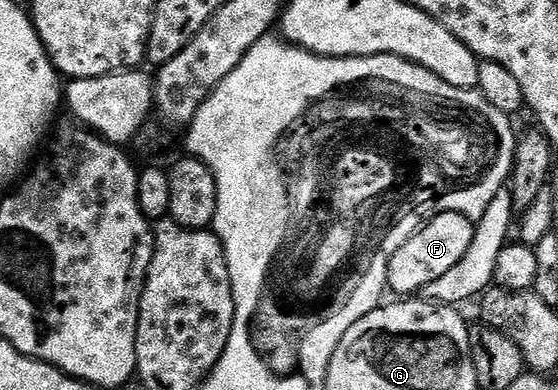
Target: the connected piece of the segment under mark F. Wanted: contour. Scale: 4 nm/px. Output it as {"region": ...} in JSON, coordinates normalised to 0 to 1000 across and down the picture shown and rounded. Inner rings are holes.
{"region":[[[814,541],[801,546],[783,546],[778,562],[756,574],[753,587],[742,597],[715,638],[708,638],[708,659],[694,679],[695,744],[704,746],[711,762],[746,759],[772,721],[794,710],[794,700],[803,700],[814,679],[823,679],[830,649],[844,638],[848,595],[851,590],[849,564],[824,551]]]}

